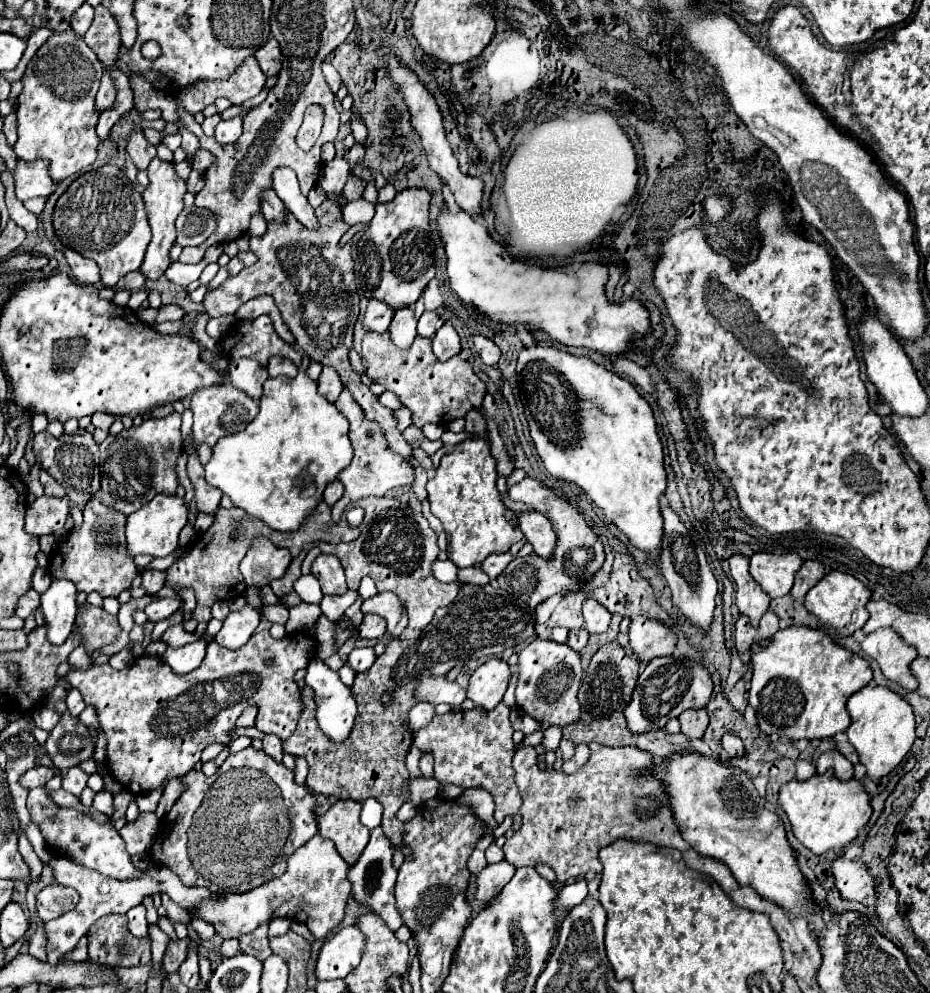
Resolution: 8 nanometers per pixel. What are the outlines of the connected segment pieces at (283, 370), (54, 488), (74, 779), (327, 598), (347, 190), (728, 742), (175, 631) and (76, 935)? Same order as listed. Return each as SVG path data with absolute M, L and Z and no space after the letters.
M272 357L268 363L268 373L270 377L296 377L298 375L298 367L290 361L290 359L282 359L282 357Z
M44 469L40 471L40 483L44 485L44 495L50 495L50 497L64 497L64 487L60 483L56 483Z
M72 767L64 773L64 779L62 779L62 789L66 789L68 793L72 795L80 795L86 787L86 781L88 781L88 775L80 769L80 767Z
M348 591L346 595L340 595L340 597L334 597L334 595L324 595L324 599L320 601L320 607L322 607L322 613L330 619L330 621L338 621L344 611L358 599L358 593L356 591Z
M350 175L343 189L343 196L346 198L347 202L359 199L365 187L366 183L362 179Z
M724 735L722 737L722 747L724 747L724 751L728 753L728 757L730 759L734 759L734 757L744 757L744 745L742 745L742 741L740 741L740 737L736 737L736 735Z
M174 625L174 627L170 627L170 629L162 635L162 639L164 639L170 647L182 647L182 645L186 645L186 643L192 643L192 641L202 639L202 635L186 633L182 625Z
M58 857L56 861L50 861L50 867L52 867L53 876L57 883L66 883L80 893L80 903L76 905L76 909L60 915L58 919L44 923L44 933L48 939L46 955L47 961L51 965L55 965L62 957L66 957L70 951L74 951L76 943L80 941L82 935L86 935L86 931L90 929L90 925L94 921L98 921L104 915L110 915L110 913L126 913L128 909L136 907L146 895L168 893L172 901L180 903L180 907L184 907L188 911L190 911L190 907L196 907L196 903L200 903L200 899L206 899L208 895L212 895L204 887L182 885L180 879L176 879L176 875L172 875L172 871L168 871L168 867L160 867L158 863L150 865L150 871L148 871L148 875L144 875L144 879L132 879L128 883L116 881L112 877L104 877L98 871L92 871L88 867L82 867L82 865L68 861L66 857Z

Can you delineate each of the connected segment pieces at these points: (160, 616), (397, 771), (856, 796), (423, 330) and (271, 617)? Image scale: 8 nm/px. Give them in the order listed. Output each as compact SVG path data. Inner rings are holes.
M164 597L164 599L158 599L158 601L152 601L144 613L148 615L148 619L152 623L158 623L158 621L164 621L168 619L172 613L176 613L180 607L180 601L178 599L172 599L172 597Z
M488 583L484 587L464 585L460 587L456 599L448 607L440 607L414 641L410 639L392 639L386 645L386 651L376 657L374 665L358 673L354 685L350 687L356 703L358 715L352 727L352 733L346 741L336 743L328 739L316 721L316 701L314 691L304 687L304 711L296 731L290 739L284 741L284 753L304 755L308 761L308 787L314 793L332 795L336 799L352 799L364 803L368 797L378 799L384 812L381 826L384 835L391 843L402 845L404 822L397 819L400 808L400 791L408 781L408 771L404 765L404 757L412 745L412 731L408 727L410 709L420 703L416 697L416 683L422 677L442 677L458 663L468 659L478 659L484 655L500 655L506 649L512 649L534 635L536 615L528 609L528 605L510 595L508 591ZM382 695L392 695L390 703L382 703Z
M826 771L826 775L814 775L804 783L790 781L782 785L778 803L788 815L796 839L814 855L822 855L826 851L834 851L848 845L852 839L856 839L858 831L868 823L872 815L868 793L860 785L860 781L838 781L834 771Z
M424 311L422 317L418 319L418 335L420 335L420 337L434 337L438 319L440 319L440 317L438 317L434 311Z
M276 603L276 605L264 605L264 607L260 607L260 615L264 619L268 619L270 623L284 625L286 619L288 619L288 609L284 605L280 605L280 603Z

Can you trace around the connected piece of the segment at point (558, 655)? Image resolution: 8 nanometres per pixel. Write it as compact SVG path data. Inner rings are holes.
M532 641L528 647L520 651L518 659L520 679L516 687L516 707L526 715L544 721L548 725L570 725L578 723L582 715L582 707L578 701L578 689L582 681L580 655L572 651L568 645L560 645L556 641Z

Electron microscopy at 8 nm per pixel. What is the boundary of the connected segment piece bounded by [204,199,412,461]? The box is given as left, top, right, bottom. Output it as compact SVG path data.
M326 199L320 207L316 207L316 217L320 221L320 231L306 229L296 221L296 217L288 213L284 223L268 223L268 231L262 237L250 237L250 251L256 255L256 263L244 267L238 275L228 277L216 291L206 293L204 309L210 317L222 317L226 313L236 313L242 303L258 295L272 295L284 323L296 337L298 347L308 353L310 359L316 359L322 365L334 367L338 371L340 381L362 407L366 419L376 421L382 427L388 447L404 461L410 461L412 447L396 429L392 409L386 409L378 403L376 395L370 393L370 389L360 381L358 373L352 371L348 363L346 353L352 347L352 329L358 319L360 299L356 293L350 245L338 247L340 237L348 231L348 225L342 221L342 207Z

